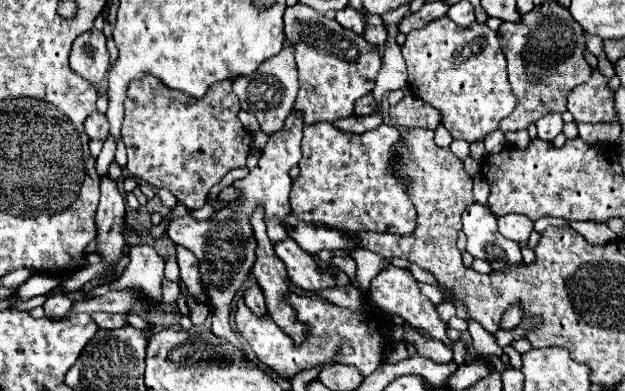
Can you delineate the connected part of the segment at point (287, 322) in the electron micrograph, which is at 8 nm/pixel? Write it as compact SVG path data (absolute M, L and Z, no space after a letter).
M261 206L253 212L249 224L253 226L253 234L257 238L257 248L255 248L257 260L253 264L253 276L257 284L263 288L267 310L273 316L275 324L281 324L281 328L285 328L285 332L289 332L293 340L305 340L305 328L301 328L297 320L293 320L293 312L289 312L289 308L281 304L281 296L285 296L287 292L289 278L285 272L285 264L281 264L281 260L273 256L273 246L265 232L265 216Z

